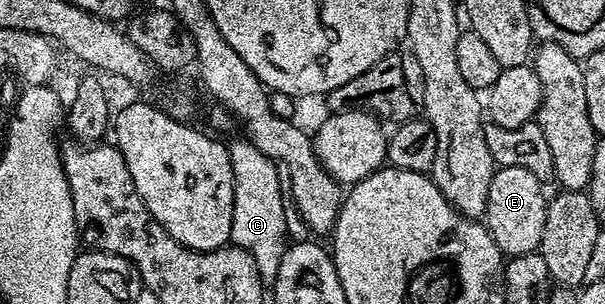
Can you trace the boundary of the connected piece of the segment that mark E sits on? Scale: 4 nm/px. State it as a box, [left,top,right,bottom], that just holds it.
[484,166,548,258]

